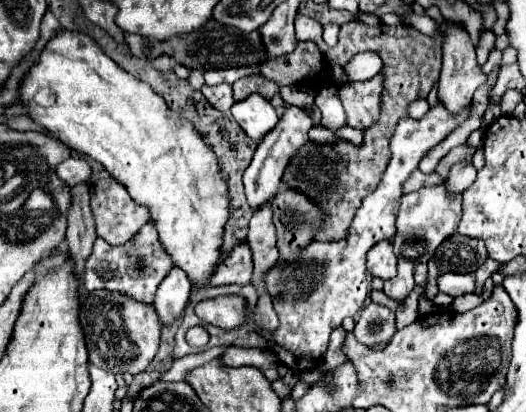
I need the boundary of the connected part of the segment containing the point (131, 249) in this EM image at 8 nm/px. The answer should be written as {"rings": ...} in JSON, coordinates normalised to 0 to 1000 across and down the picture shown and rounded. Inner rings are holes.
{"rings":[[[283,536],[276,551],[260,561],[241,590],[234,595],[207,595],[200,580],[184,575],[177,595],[177,614],[169,624],[169,638],[162,648],[158,687],[165,706],[177,701],[207,701],[207,706],[241,706],[241,716],[253,716],[260,731],[291,735],[291,716],[306,687],[306,677],[321,663],[329,648],[329,629],[314,609],[314,600],[302,585],[298,546]]]}

